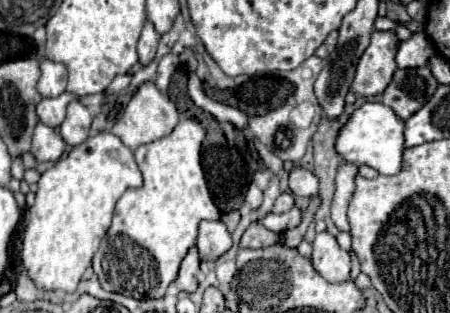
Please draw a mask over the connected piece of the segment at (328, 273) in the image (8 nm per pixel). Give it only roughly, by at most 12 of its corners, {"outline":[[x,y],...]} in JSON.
{"outline":[[328,232],[316,236],[312,264],[328,282],[350,280],[350,254]]}

